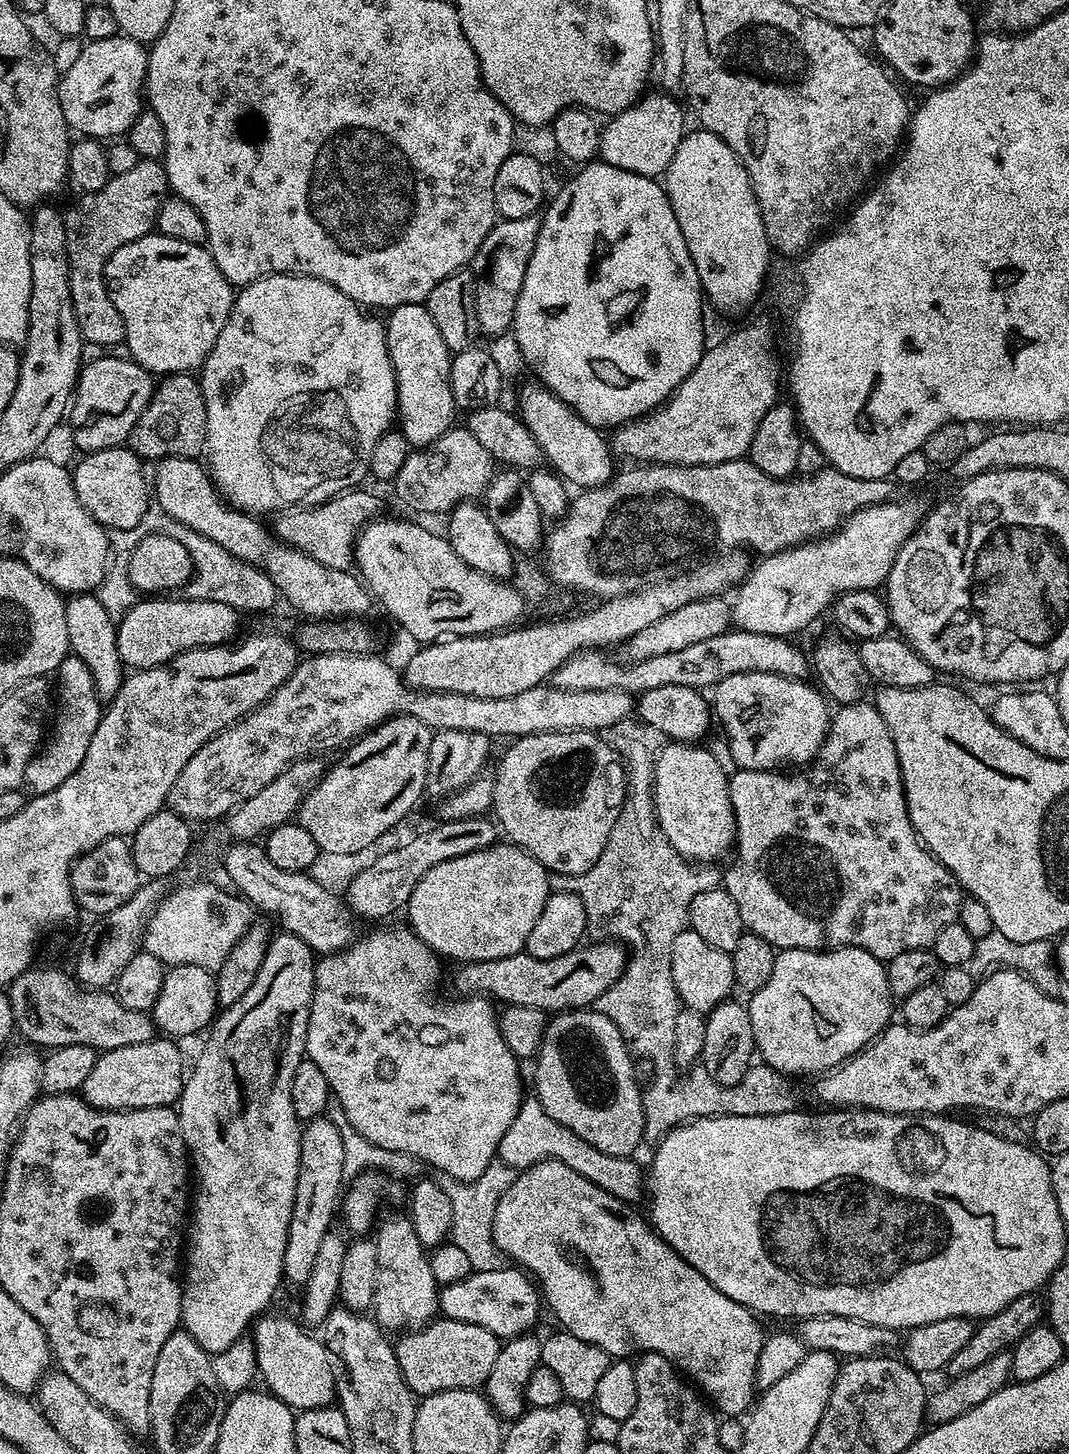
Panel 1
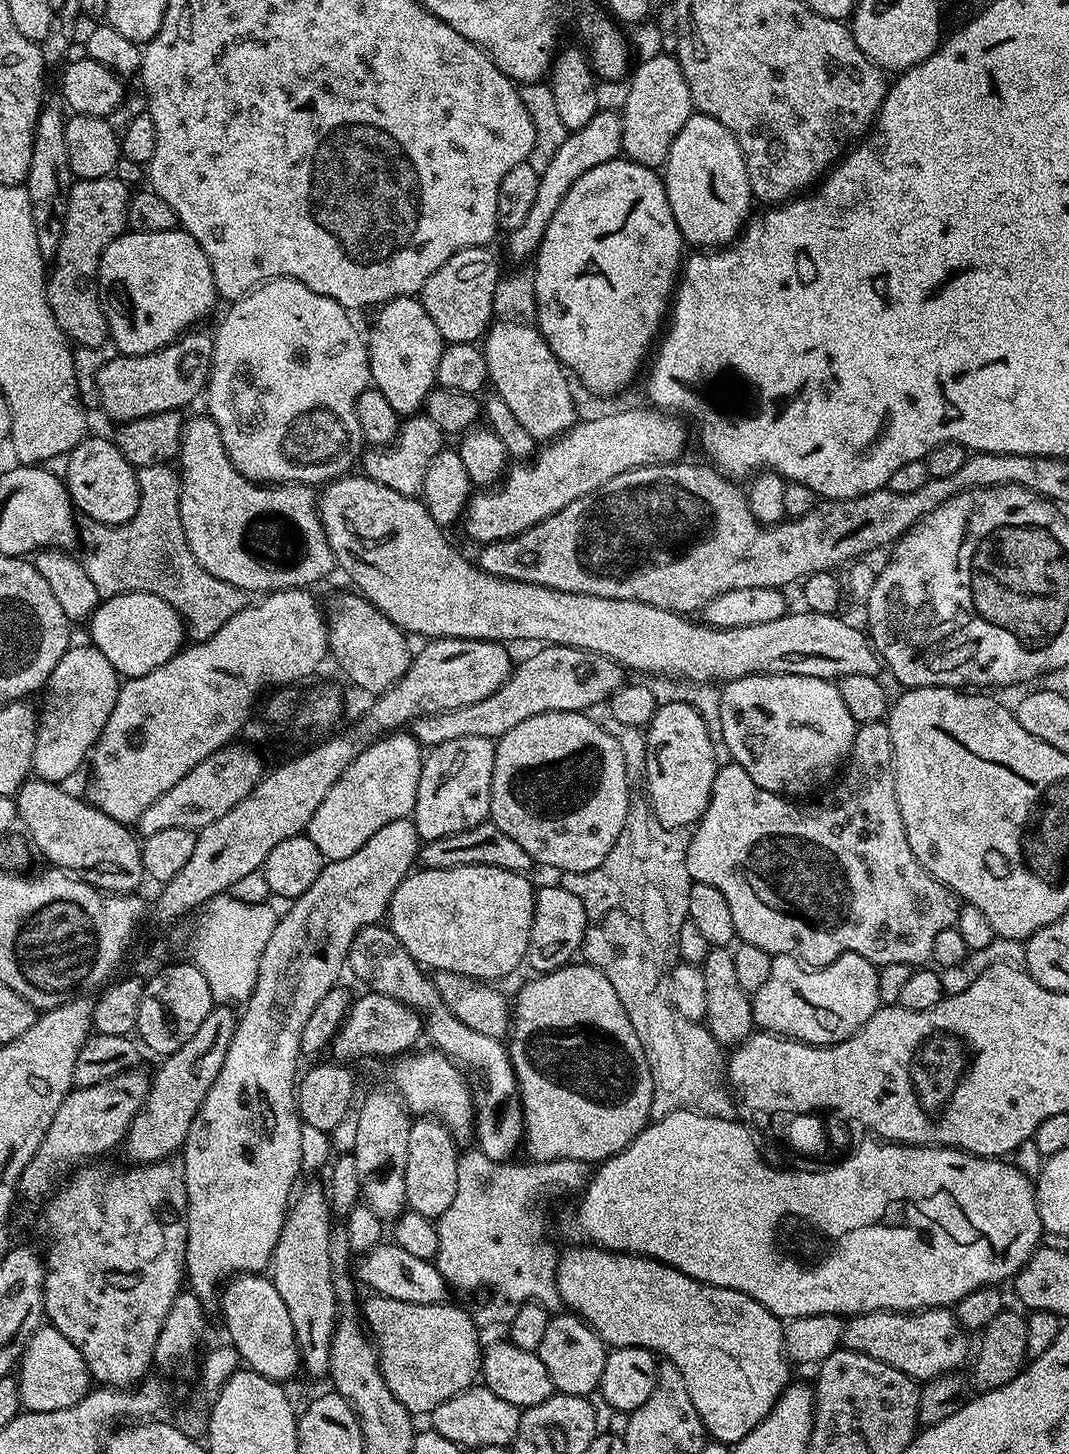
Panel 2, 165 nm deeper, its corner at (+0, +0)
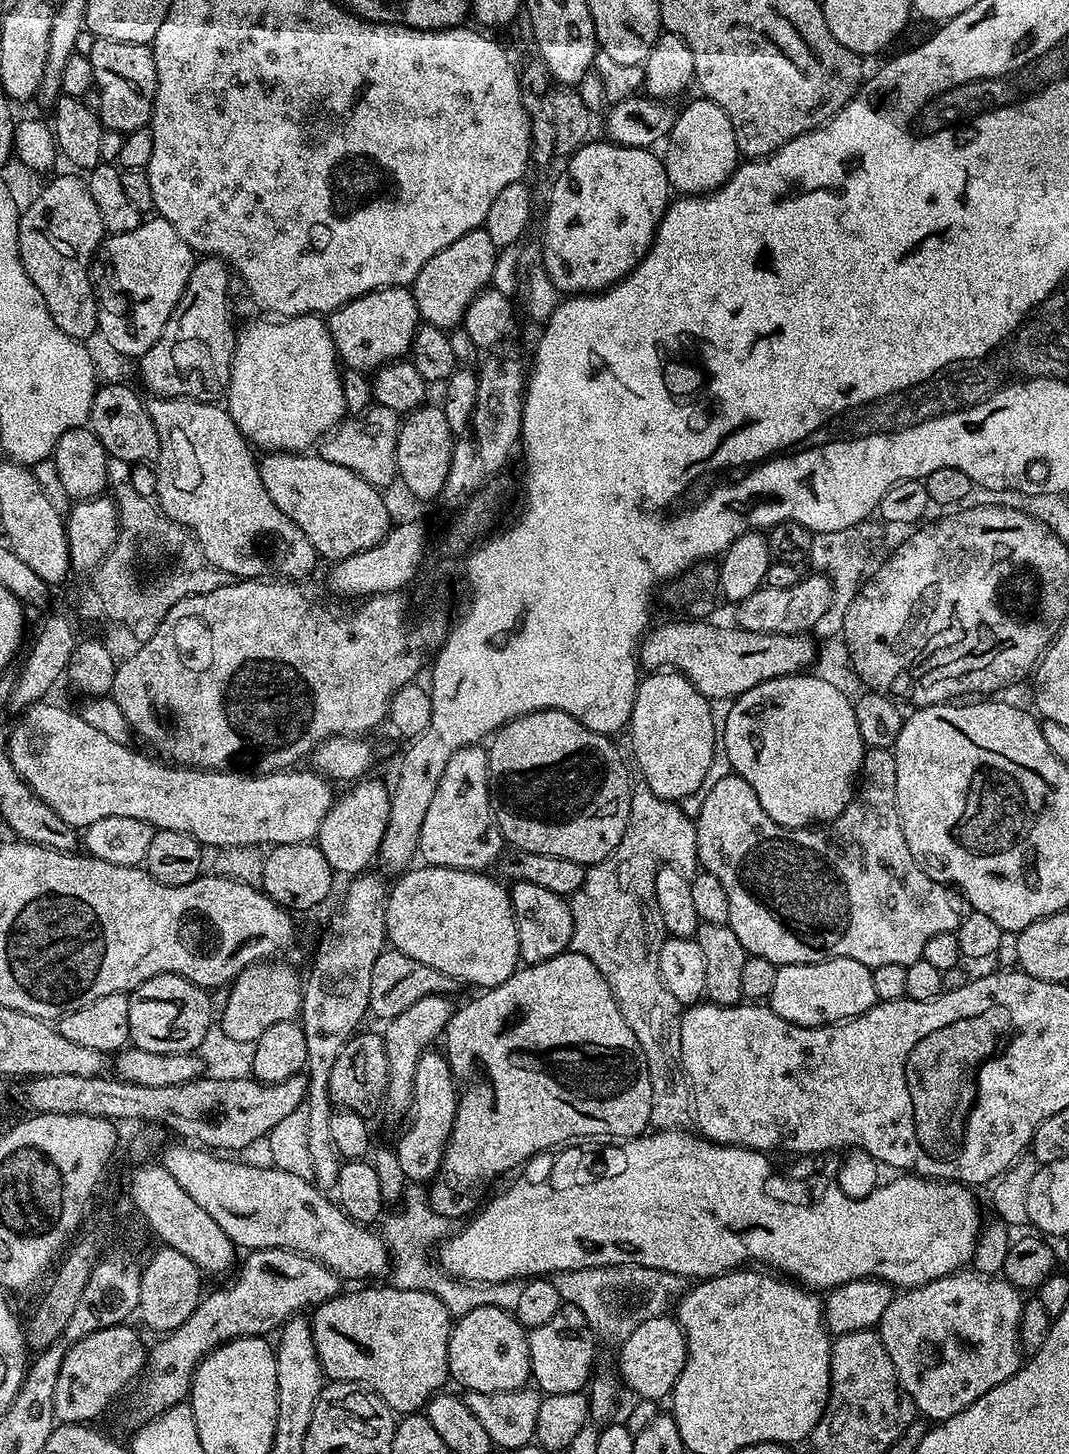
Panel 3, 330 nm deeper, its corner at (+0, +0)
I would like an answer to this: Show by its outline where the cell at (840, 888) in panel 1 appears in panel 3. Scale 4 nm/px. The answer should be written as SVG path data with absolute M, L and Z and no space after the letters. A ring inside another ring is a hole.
M868 748L864 753L864 760L860 764L860 770L862 775L858 780L858 787L855 789L854 798L846 806L846 810L842 810L842 814L836 820L829 820L827 824L823 826L809 826L807 828L787 828L782 826L778 822L774 822L774 818L770 818L770 814L766 814L766 810L762 810L762 802L758 802L758 794L754 794L754 790L750 790L750 782L746 782L740 776L731 774L728 775L720 782L715 783L714 788L710 789L705 794L705 800L701 804L699 815L695 817L696 821L696 855L699 863L701 864L703 871L714 874L714 878L718 878L718 882L722 882L723 888L726 889L726 899L730 902L730 918L727 925L734 930L734 934L738 934L738 942L742 942L744 951L749 956L757 956L758 958L766 958L770 962L774 962L777 966L782 964L817 964L823 960L833 960L834 958L850 958L854 962L862 962L866 967L874 969L878 966L887 966L889 964L902 964L910 965L916 960L921 959L926 950L926 942L930 942L930 938L934 938L934 934L946 934L947 932L955 932L958 928L961 919L962 912L956 909L956 904L952 901L952 896L945 885L938 883L937 880L932 880L927 876L920 867L920 863L914 858L914 854L910 854L910 846L906 846L906 834L902 834L902 822L898 818L898 806L896 805L896 791L898 790L898 766L896 765L895 755L889 749L886 748Z

